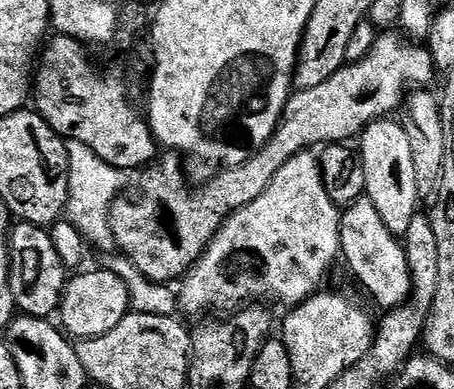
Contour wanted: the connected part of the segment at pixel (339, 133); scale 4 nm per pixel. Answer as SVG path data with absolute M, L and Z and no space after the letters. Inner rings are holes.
M395 33L380 34L371 51L366 57L364 57L363 60L359 60L356 63L347 63L340 71L333 73L333 77L329 77L329 81L324 81L321 85L316 85L314 89L305 89L304 91L296 90L292 93L289 97L289 101L285 105L285 109L283 110L283 116L279 122L279 127L275 130L270 143L266 143L264 147L258 148L258 150L252 154L251 159L249 161L245 161L239 167L229 167L215 173L219 175L213 176L212 179L204 185L204 187L199 187L196 191L194 191L194 189L187 184L187 175L183 172L182 161L184 162L184 160L180 158L178 154L160 154L157 161L152 162L150 166L142 172L142 175L144 175L143 180L139 183L139 192L137 192L136 195L127 195L128 193L120 194L119 197L114 199L112 202L110 222L112 237L115 239L115 247L118 248L122 254L126 255L130 263L136 267L141 274L152 279L154 283L166 283L171 285L174 284L174 279L175 282L182 280L183 276L186 275L192 267L194 267L195 262L198 261L198 259L202 257L205 252L207 252L207 246L215 240L216 233L223 228L223 223L226 219L228 219L234 211L239 211L245 205L249 205L253 201L257 201L257 197L261 197L261 193L265 193L265 189L269 189L269 181L273 181L273 177L277 177L277 173L281 173L281 168L283 168L293 157L297 157L302 151L319 149L324 145L330 145L332 143L346 144L348 141L351 141L347 139L353 138L352 140L354 140L356 137L362 136L363 130L366 129L369 124L374 123L377 119L390 116L392 114L391 110L393 110L397 105L398 107L400 106L401 97L399 101L399 94L402 93L403 86L405 86L406 83L421 83L417 85L429 85L425 83L431 83L434 81L435 77L437 77L437 70L434 65L434 59L428 48L420 45L418 42L412 41L410 38L402 37L403 39L398 39L397 36L391 34Z

